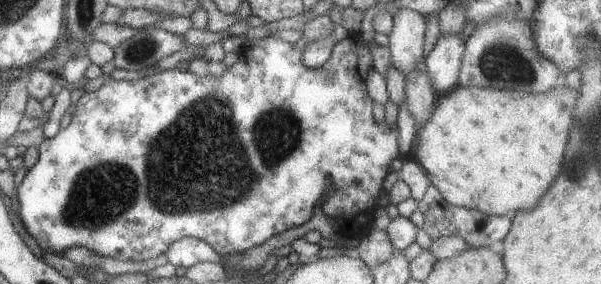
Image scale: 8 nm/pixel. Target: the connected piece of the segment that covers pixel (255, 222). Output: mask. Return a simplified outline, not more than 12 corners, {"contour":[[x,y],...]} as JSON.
{"contour":[[358,33],[113,78],[16,188],[41,252],[370,226]]}

